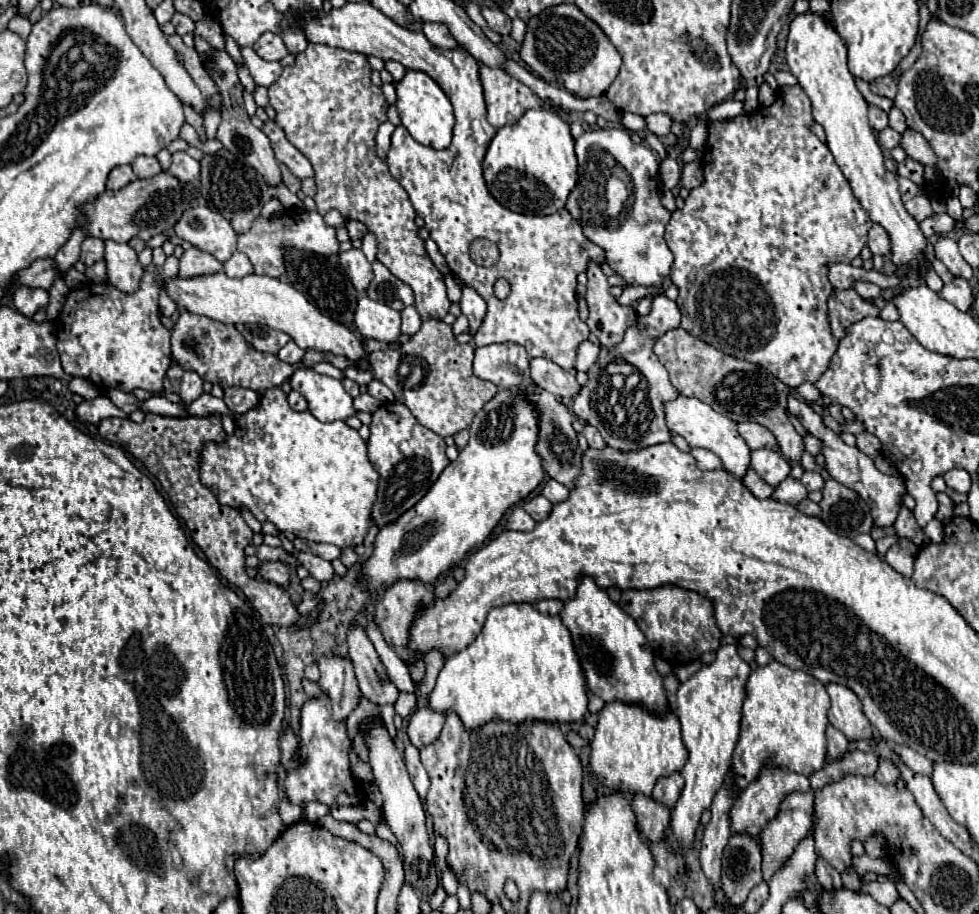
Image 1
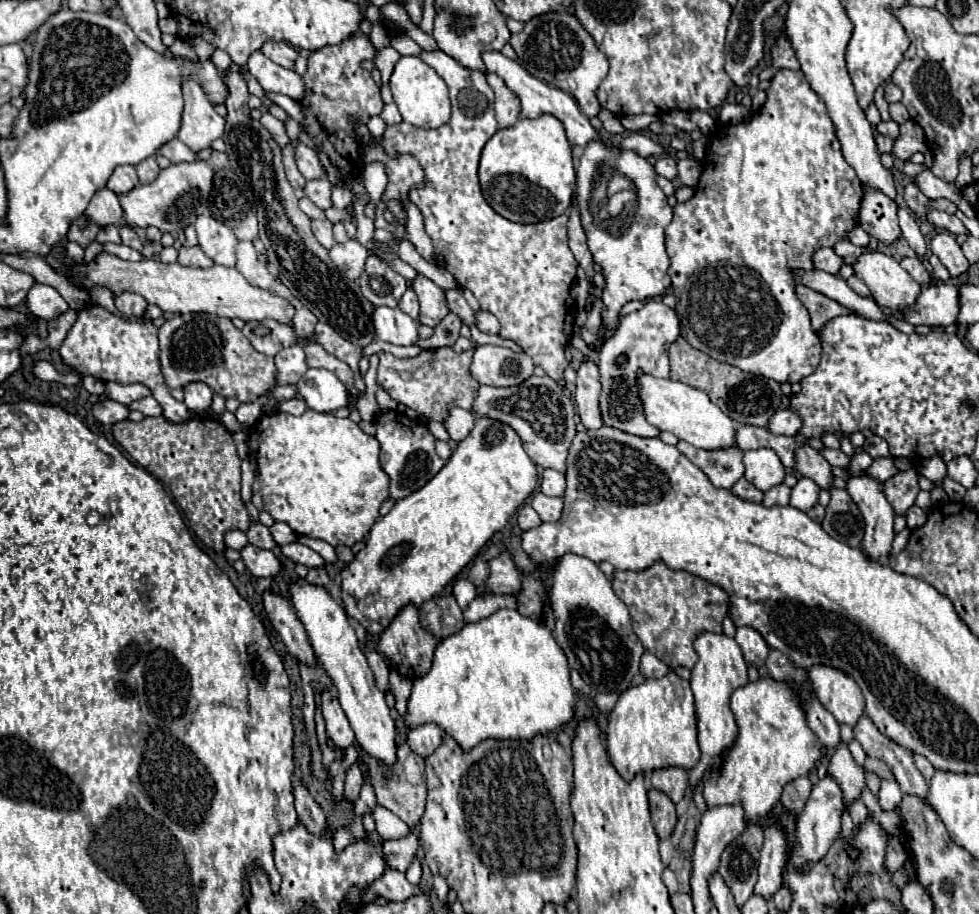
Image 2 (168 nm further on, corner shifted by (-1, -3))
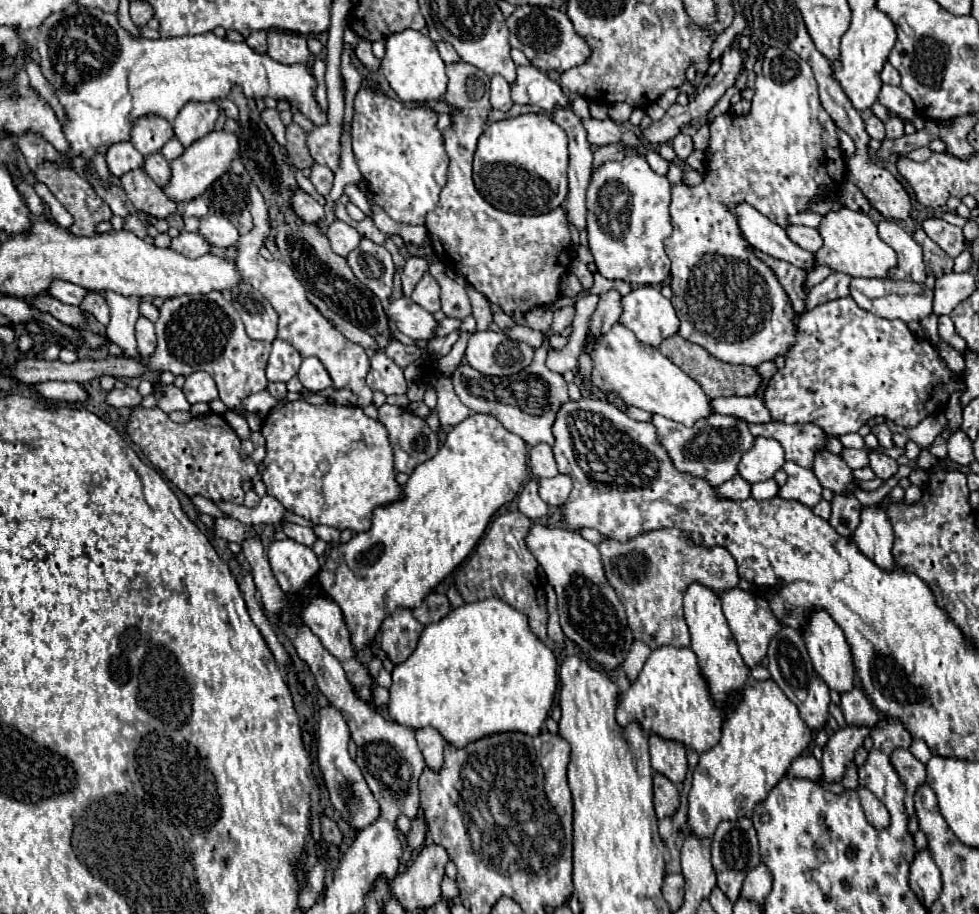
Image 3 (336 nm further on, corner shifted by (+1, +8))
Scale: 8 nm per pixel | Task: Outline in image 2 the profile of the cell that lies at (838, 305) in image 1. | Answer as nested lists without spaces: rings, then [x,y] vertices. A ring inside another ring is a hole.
[[[803,284],[797,286],[797,294],[799,294],[801,302],[805,304],[805,308],[809,310],[809,314],[811,314],[811,324],[813,324],[815,332],[823,330],[827,326],[827,322],[833,320],[833,318],[837,318],[837,316],[855,314],[853,310],[841,306],[835,300],[829,300],[827,296],[823,296],[823,294],[819,294],[819,292],[803,286]]]

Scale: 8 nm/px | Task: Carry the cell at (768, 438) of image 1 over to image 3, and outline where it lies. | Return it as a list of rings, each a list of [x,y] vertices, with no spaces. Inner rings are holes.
[[[769,421],[769,423],[751,425],[751,433],[755,437],[767,437],[779,441],[785,449],[785,459],[805,469],[813,467],[815,455],[823,451],[827,443],[827,433],[813,423],[785,425],[779,421]]]

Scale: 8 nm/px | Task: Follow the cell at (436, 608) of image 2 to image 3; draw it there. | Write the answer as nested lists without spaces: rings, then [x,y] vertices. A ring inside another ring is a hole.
[[[429,593],[423,601],[421,607],[413,609],[413,617],[417,617],[417,621],[421,621],[421,625],[431,625],[441,621],[441,617],[445,617],[445,613],[449,613],[449,601],[445,595],[441,593]]]

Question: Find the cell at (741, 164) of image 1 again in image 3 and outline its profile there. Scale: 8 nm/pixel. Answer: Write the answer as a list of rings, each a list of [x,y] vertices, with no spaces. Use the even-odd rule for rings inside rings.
[[[767,47],[763,59],[763,71],[757,75],[755,97],[751,101],[751,113],[737,117],[725,113],[715,117],[711,127],[711,143],[705,151],[707,173],[705,181],[697,187],[673,187],[671,221],[673,233],[665,239],[665,249],[671,259],[671,289],[673,307],[681,321],[679,335],[695,345],[701,345],[707,353],[723,363],[735,365],[759,365],[773,361],[777,355],[785,355],[795,341],[797,325],[793,323],[793,309],[789,309],[789,297],[781,289],[773,271],[757,261],[745,245],[745,237],[737,229],[737,219],[729,213],[729,205],[745,201],[769,217],[773,223],[785,227],[787,217],[809,209],[809,201],[819,193],[819,185],[827,185],[831,191],[839,191],[845,179],[845,159],[839,153],[833,119],[821,109],[817,95],[817,81],[811,65],[791,49]]]

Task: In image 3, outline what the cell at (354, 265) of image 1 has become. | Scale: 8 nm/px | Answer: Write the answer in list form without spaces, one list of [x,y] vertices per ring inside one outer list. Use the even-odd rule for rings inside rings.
[[[335,219],[329,225],[325,235],[331,241],[331,249],[341,257],[347,257],[349,251],[353,251],[361,241],[361,235],[351,225],[347,225],[347,223],[339,221],[339,219]]]

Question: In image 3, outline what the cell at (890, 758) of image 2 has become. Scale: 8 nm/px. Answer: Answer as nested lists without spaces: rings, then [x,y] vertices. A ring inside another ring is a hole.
[[[853,687],[851,691],[841,693],[839,707],[849,725],[857,725],[857,721],[865,721],[865,725],[873,727],[877,725],[877,721],[881,721],[881,715],[873,711],[871,701],[867,699],[861,687]]]

